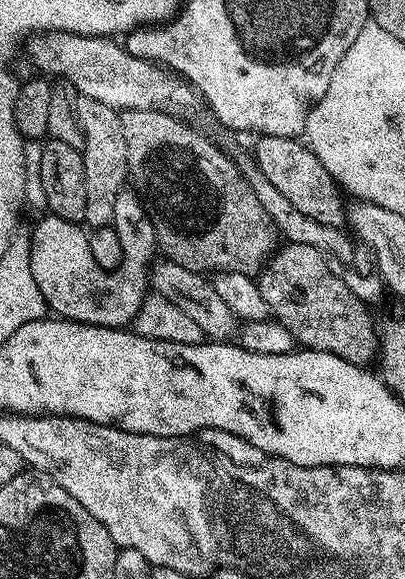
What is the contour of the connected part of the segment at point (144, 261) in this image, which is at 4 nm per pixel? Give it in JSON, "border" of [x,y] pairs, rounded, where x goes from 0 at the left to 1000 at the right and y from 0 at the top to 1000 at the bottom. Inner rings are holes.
{"border":[[[309,326],[296,333],[294,344],[284,352],[284,368],[277,383],[279,397],[291,402],[291,415],[299,416],[301,451],[281,463],[281,466],[254,475],[249,461],[235,456],[235,447],[222,451],[200,451],[195,444],[185,447],[185,454],[170,454],[156,468],[136,468],[136,461],[111,461],[111,447],[86,447],[101,444],[84,434],[74,434],[74,465],[84,478],[96,503],[106,509],[106,518],[114,528],[133,542],[148,549],[178,551],[195,558],[249,560],[254,565],[281,565],[286,568],[306,566],[331,556],[356,527],[360,525],[358,513],[373,499],[370,477],[373,463],[385,449],[383,434],[388,435],[390,397],[380,380],[363,371],[351,351],[338,344],[336,337],[323,332],[323,326]]]}

